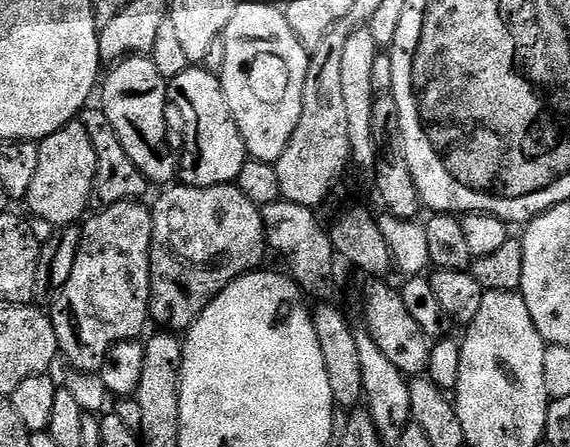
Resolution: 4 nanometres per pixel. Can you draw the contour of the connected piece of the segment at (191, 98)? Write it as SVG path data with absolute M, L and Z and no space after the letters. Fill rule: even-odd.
M188 66L181 75L174 77L173 84L179 87L180 94L195 111L195 128L199 131L199 165L195 168L194 187L208 188L238 181L248 165L249 151L243 135L239 133L222 79L216 73L214 76L206 72L203 66Z

